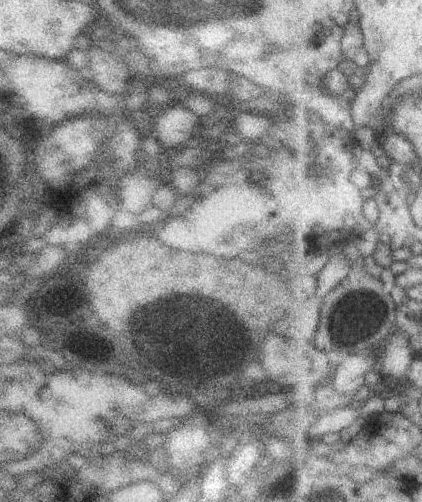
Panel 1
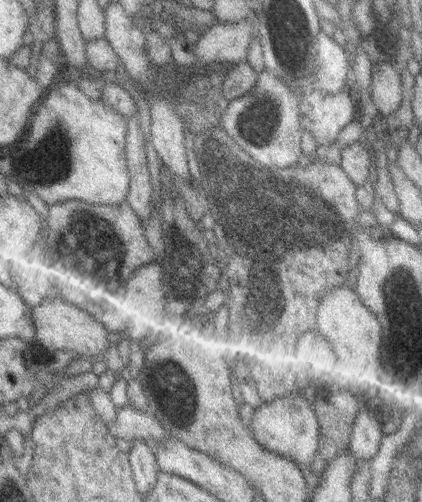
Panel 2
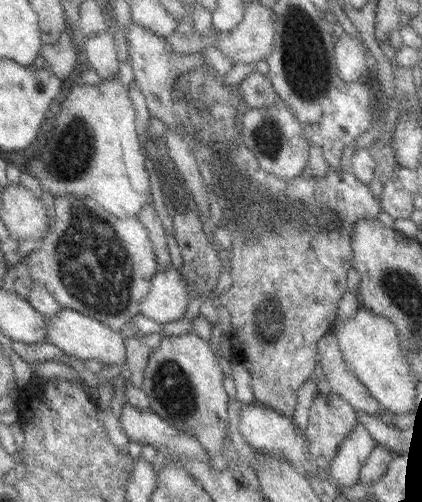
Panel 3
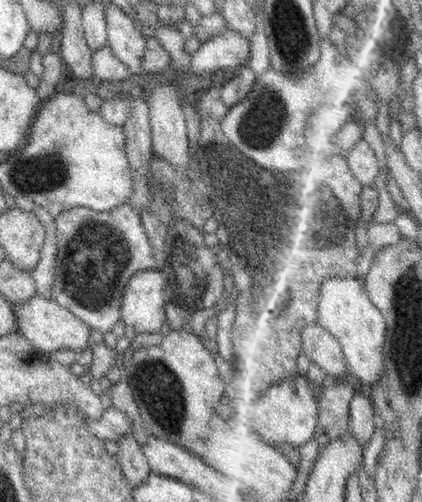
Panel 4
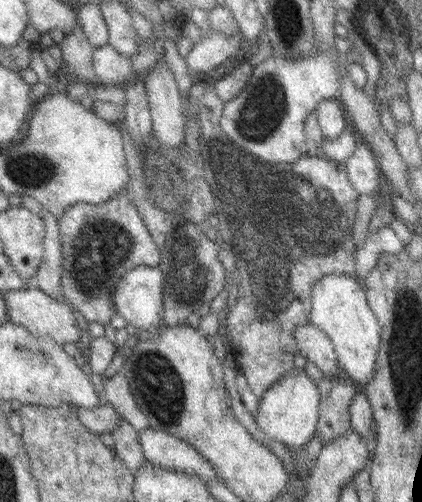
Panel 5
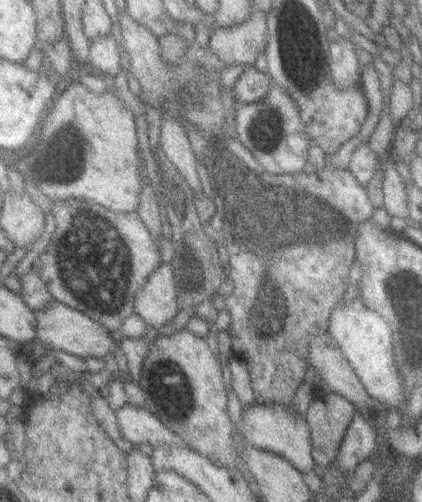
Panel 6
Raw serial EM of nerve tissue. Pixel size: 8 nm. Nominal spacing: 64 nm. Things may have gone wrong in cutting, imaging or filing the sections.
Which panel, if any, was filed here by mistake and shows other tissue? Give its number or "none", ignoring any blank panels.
1

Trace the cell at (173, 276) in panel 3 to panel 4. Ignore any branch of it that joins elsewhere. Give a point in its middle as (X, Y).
(142, 308)

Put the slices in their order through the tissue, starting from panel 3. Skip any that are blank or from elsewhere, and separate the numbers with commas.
3, 6, 2, 4, 5

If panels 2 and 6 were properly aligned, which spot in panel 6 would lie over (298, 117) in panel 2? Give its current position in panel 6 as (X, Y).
(304, 119)

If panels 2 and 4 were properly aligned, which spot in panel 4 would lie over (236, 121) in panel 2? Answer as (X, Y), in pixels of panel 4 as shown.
(241, 128)

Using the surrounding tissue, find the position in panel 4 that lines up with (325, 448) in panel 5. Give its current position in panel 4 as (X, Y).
(326, 443)

